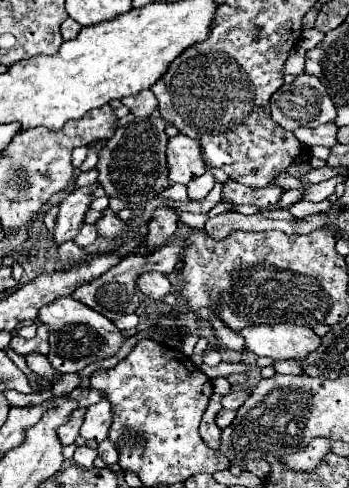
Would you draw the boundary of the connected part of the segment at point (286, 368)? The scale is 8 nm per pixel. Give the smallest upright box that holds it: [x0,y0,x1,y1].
[274,361,304,375]

